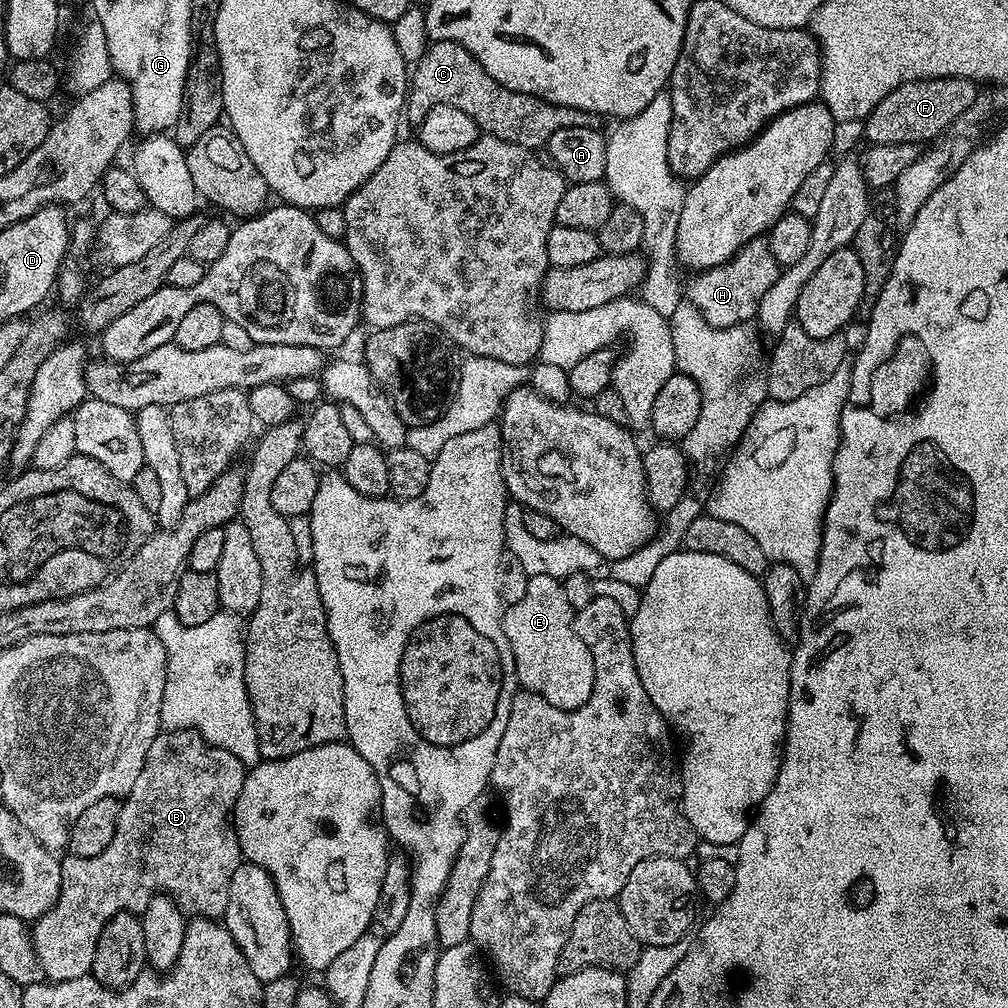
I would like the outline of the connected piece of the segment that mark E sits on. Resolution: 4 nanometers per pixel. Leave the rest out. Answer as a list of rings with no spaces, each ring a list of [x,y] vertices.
[[[529,576],[525,596],[519,602],[509,604],[503,609],[502,623],[506,642],[510,642],[510,650],[514,654],[516,683],[523,691],[538,694],[543,700],[550,702],[550,706],[567,712],[581,708],[588,701],[596,681],[594,658],[586,642],[578,638],[574,610],[570,602],[566,602],[566,590],[557,577]]]

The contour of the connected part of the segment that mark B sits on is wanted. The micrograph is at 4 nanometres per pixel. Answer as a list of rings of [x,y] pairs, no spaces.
[[[164,730],[154,738],[150,750],[146,750],[146,762],[142,762],[142,774],[138,774],[134,795],[120,805],[114,842],[94,858],[61,859],[62,886],[58,902],[31,925],[30,935],[40,970],[49,981],[89,975],[98,950],[98,938],[110,918],[120,912],[143,914],[158,895],[167,893],[189,917],[223,917],[230,898],[230,878],[234,878],[234,870],[242,863],[232,811],[238,794],[242,794],[245,775],[246,765],[238,757],[212,747],[198,732]]]

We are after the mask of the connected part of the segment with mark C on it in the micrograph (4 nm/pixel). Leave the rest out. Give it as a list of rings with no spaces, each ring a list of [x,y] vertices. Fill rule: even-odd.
[[[449,40],[429,43],[422,58],[411,69],[406,97],[407,123],[409,120],[412,126],[418,126],[435,104],[458,106],[458,110],[463,110],[470,114],[470,118],[474,118],[481,133],[530,149],[547,145],[548,139],[558,134],[558,130],[600,128],[602,124],[601,117],[594,112],[551,104],[537,96],[522,94],[494,82],[494,78],[490,78],[490,74],[482,70],[474,54],[470,54],[470,50]]]

